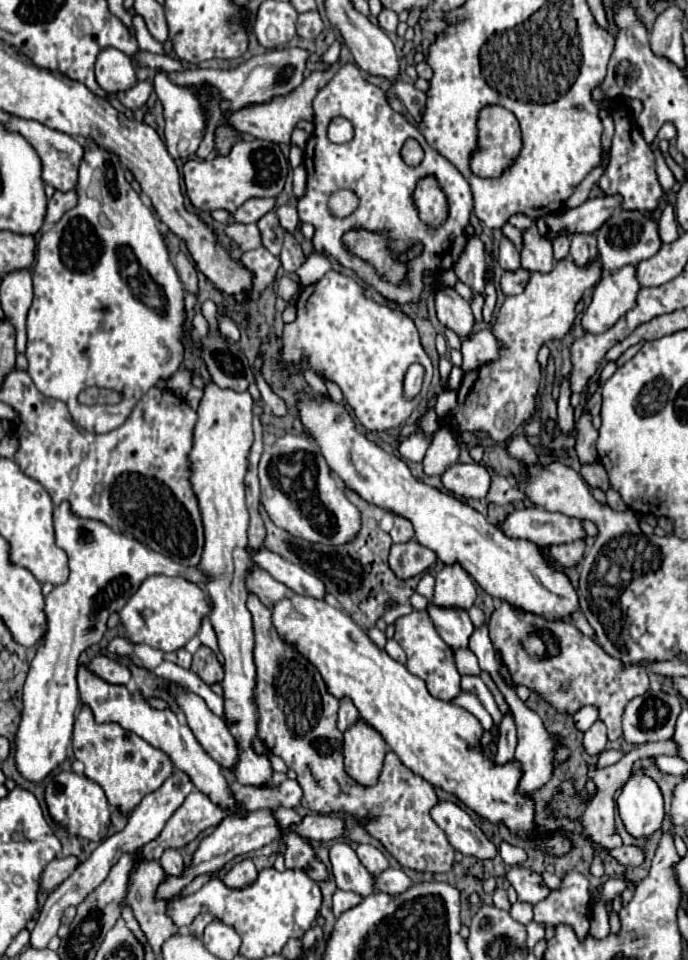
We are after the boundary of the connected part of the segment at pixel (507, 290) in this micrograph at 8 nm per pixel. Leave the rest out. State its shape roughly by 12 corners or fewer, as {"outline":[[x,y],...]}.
{"outline":[[506,271],[500,279],[504,295],[522,293],[530,273]]}

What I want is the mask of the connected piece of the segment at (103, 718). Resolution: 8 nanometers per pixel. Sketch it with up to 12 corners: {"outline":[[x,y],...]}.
{"outline":[[78,669],[80,701],[172,759],[222,809],[236,809],[222,767],[140,693]]}

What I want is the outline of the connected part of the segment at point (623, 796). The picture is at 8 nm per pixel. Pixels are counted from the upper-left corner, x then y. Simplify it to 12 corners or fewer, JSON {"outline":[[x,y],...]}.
{"outline":[[644,773],[616,801],[626,831],[650,839],[662,829],[664,801]]}

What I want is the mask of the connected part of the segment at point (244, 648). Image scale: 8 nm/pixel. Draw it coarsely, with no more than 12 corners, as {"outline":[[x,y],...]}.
{"outline":[[204,381],[190,485],[224,655],[234,775],[268,785],[258,725],[244,475],[248,391]]}

